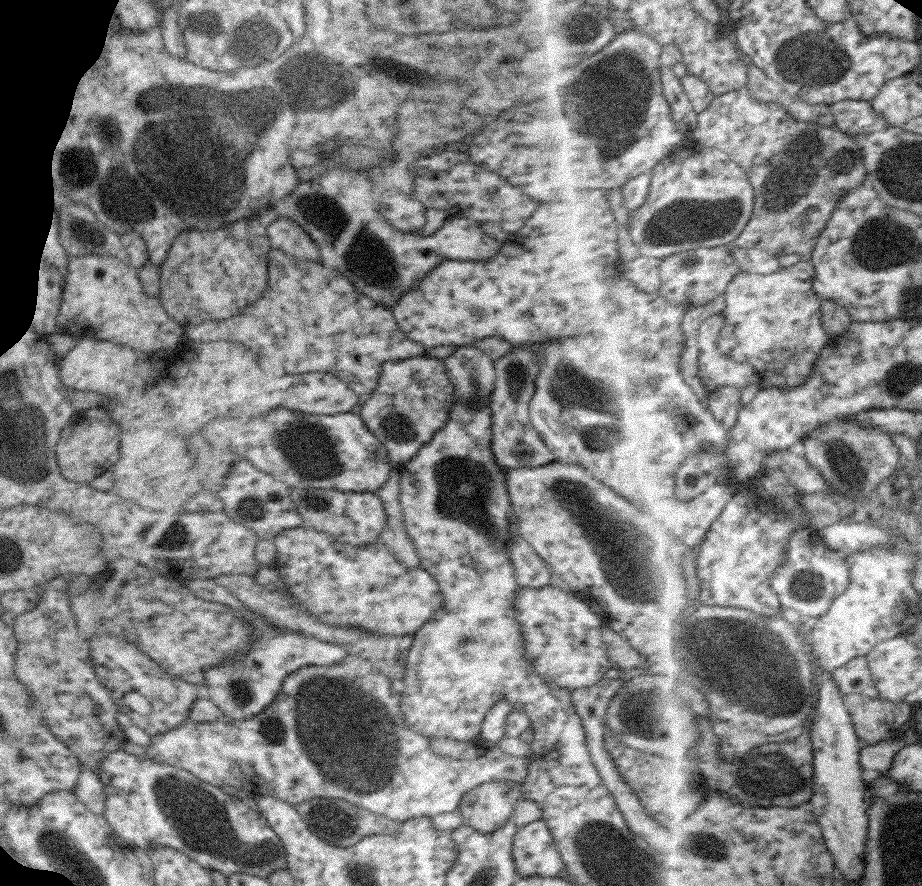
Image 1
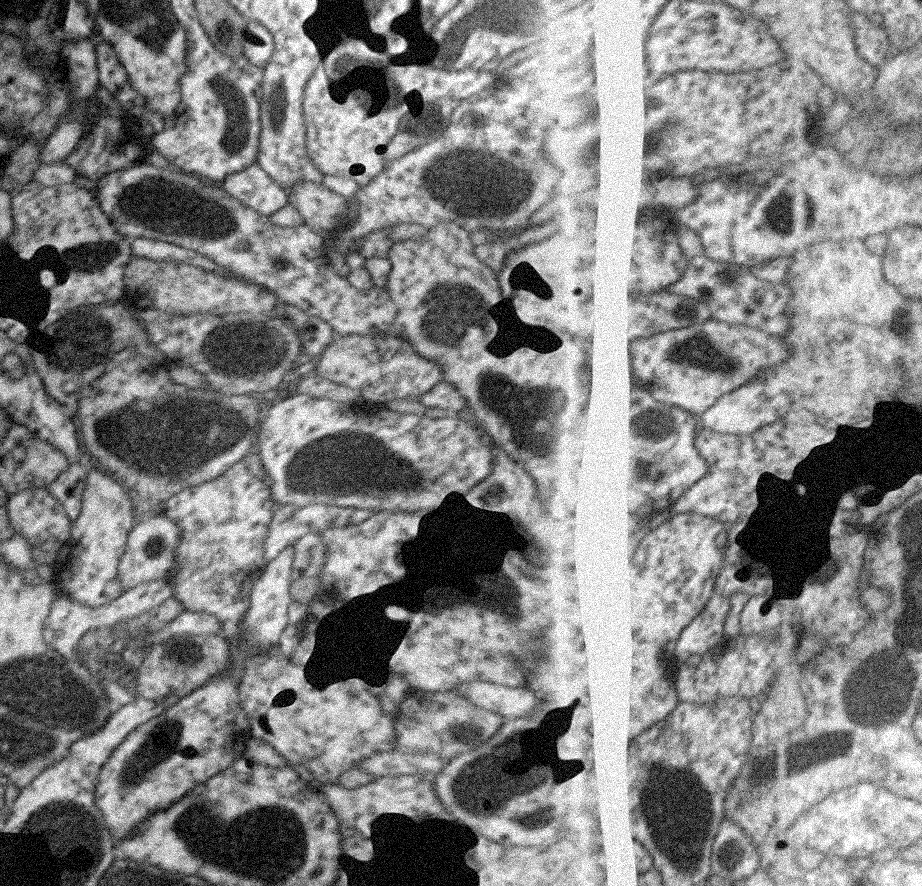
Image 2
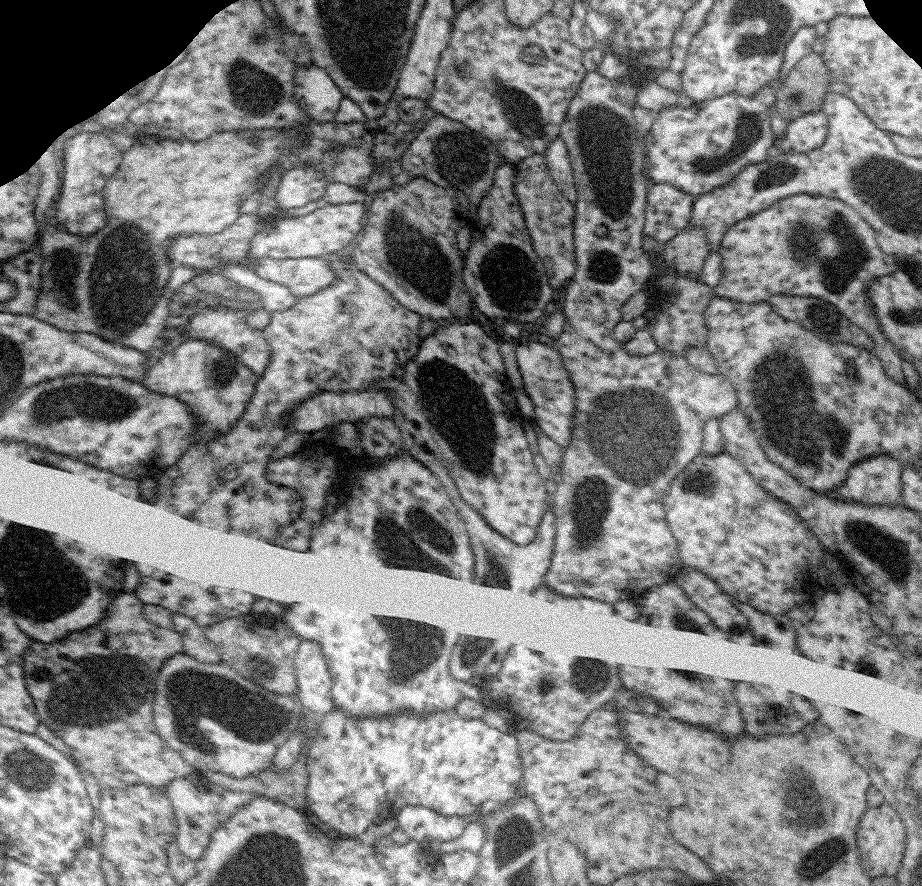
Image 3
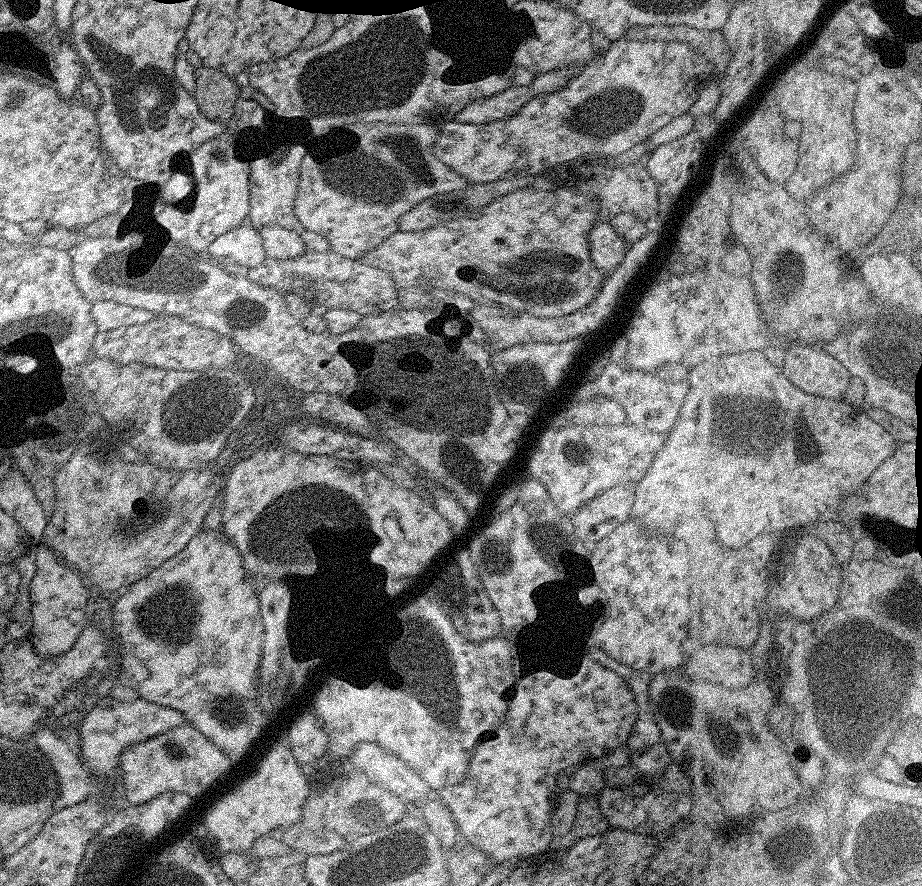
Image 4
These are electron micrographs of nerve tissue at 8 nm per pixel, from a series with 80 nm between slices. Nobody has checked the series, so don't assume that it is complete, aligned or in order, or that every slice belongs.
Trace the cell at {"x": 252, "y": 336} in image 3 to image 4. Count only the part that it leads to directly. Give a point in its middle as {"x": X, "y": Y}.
{"x": 116, "y": 723}

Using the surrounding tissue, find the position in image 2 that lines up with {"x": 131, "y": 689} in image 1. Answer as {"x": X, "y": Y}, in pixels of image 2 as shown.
{"x": 717, "y": 32}

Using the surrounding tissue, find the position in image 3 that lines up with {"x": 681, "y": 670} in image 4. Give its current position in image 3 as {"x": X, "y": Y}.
{"x": 545, "y": 827}

